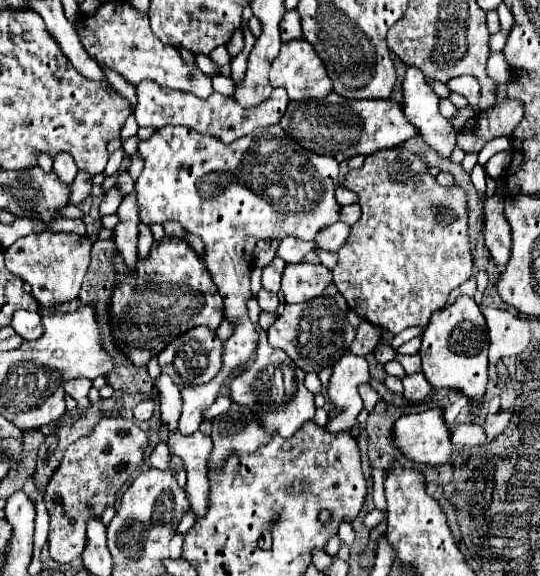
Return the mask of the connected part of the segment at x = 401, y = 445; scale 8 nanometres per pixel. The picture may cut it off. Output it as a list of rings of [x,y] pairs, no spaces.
[[[431,408],[419,414],[407,414],[393,424],[393,446],[411,462],[419,464],[429,464],[429,466],[439,466],[445,464],[451,458],[453,444],[451,444],[451,434],[447,430],[447,424],[441,416],[439,408]]]

